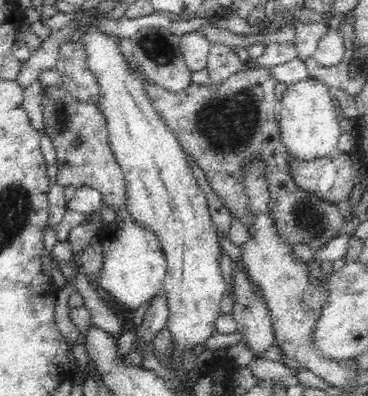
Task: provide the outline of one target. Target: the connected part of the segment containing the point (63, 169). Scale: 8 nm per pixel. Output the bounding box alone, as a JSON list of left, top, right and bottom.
[41,84,127,212]

